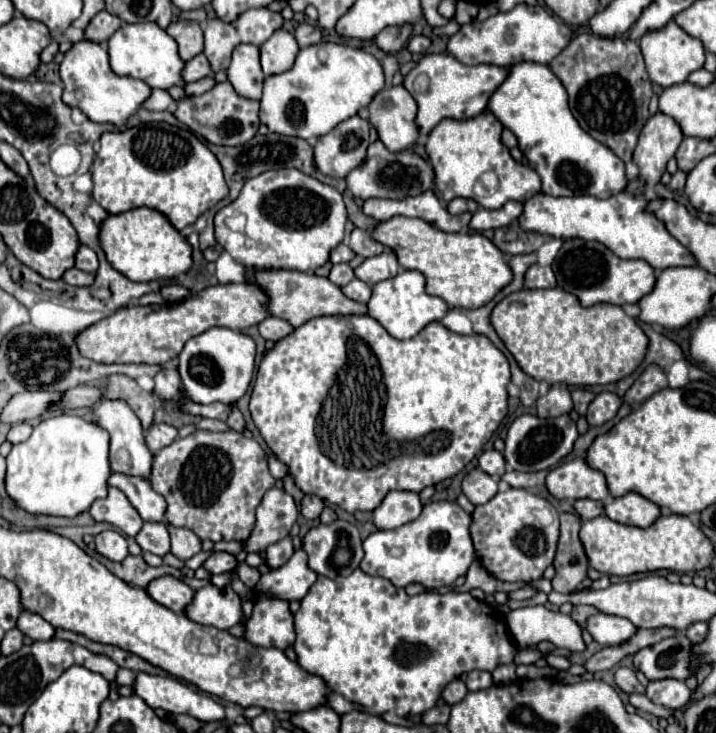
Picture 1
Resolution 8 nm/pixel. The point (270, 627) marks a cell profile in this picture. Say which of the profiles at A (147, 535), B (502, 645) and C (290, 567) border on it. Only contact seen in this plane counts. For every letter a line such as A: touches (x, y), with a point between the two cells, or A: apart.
A: apart
B: touches (294, 630)
C: touches (273, 598)

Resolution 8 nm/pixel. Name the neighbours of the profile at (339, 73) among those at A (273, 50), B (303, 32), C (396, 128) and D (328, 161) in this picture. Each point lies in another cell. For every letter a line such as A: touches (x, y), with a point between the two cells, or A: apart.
A: touches (288, 69)
B: touches (311, 44)
C: touches (374, 97)
D: touches (336, 125)

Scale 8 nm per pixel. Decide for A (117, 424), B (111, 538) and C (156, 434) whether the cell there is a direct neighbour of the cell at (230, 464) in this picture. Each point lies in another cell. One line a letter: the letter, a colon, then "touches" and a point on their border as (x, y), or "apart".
A: touches (151, 466)
B: apart
C: touches (166, 446)

